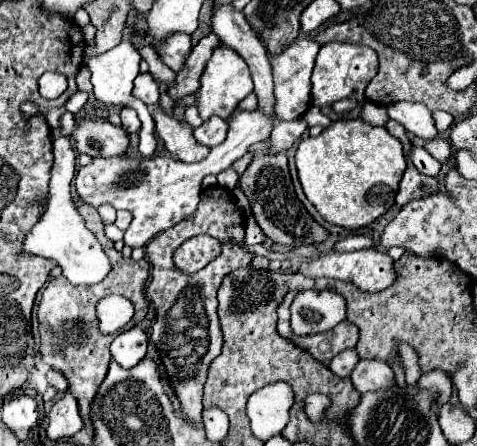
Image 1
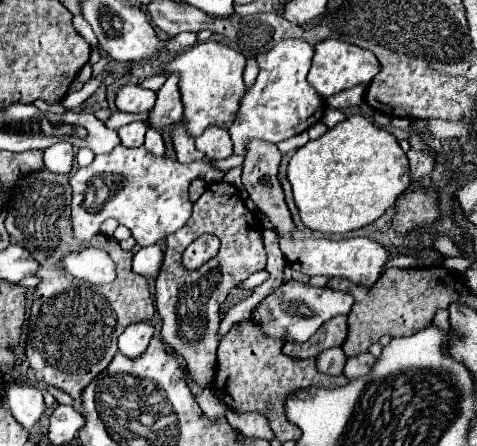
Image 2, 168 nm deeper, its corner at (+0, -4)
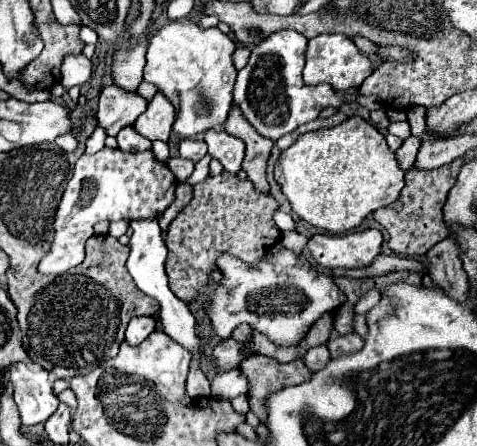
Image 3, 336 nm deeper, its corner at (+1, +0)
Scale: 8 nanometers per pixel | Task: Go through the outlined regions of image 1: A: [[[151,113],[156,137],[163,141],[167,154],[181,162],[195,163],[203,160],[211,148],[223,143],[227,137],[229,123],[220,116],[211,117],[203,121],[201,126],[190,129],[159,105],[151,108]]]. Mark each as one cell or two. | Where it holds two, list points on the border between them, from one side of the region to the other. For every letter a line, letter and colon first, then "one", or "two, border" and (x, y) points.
A: two, border (192, 129), (192, 136), (209, 149)

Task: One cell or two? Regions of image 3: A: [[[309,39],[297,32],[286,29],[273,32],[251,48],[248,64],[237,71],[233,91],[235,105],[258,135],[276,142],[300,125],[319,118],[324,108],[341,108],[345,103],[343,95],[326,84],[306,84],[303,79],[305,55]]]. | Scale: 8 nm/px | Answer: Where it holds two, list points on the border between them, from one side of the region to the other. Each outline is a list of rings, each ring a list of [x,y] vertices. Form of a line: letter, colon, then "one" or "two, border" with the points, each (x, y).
A: one

